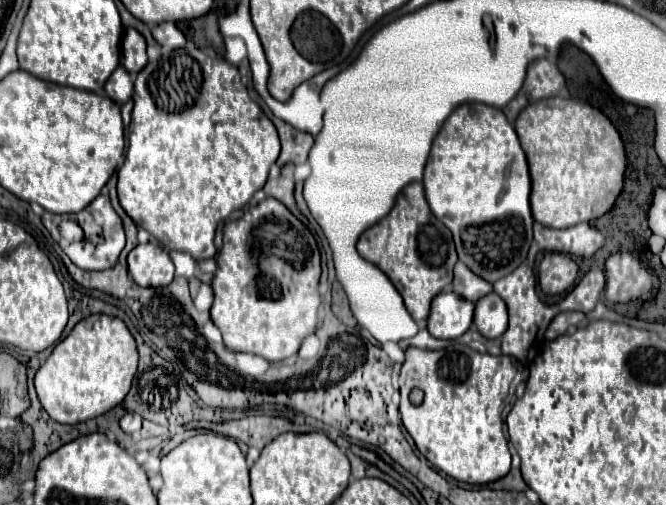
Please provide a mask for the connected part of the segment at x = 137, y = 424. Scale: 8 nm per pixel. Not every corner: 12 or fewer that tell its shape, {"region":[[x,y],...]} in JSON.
{"region":[[126,413],[120,419],[124,433],[138,433],[142,417]]}

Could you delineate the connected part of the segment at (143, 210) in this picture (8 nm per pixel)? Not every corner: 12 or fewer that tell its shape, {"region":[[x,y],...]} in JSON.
{"region":[[164,49],[134,81],[120,205],[172,251],[264,187],[276,127],[238,67]]}

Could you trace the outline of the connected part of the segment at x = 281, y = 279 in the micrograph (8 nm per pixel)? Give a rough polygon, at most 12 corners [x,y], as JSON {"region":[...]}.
{"region":[[268,197],[224,225],[212,321],[270,363],[316,331],[316,239]]}

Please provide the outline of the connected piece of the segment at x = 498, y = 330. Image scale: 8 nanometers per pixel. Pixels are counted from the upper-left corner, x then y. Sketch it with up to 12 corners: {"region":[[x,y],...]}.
{"region":[[490,293],[476,303],[474,325],[486,339],[508,327],[506,303]]}

